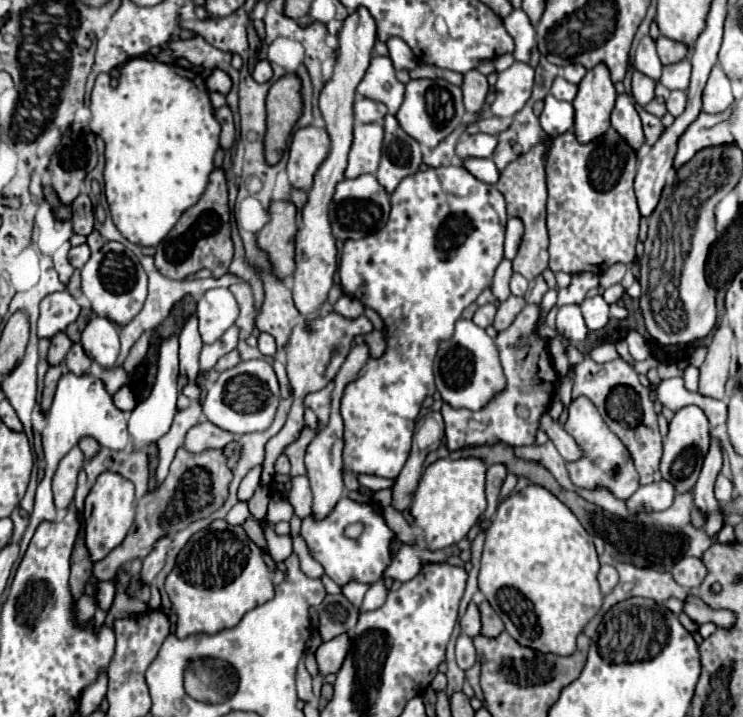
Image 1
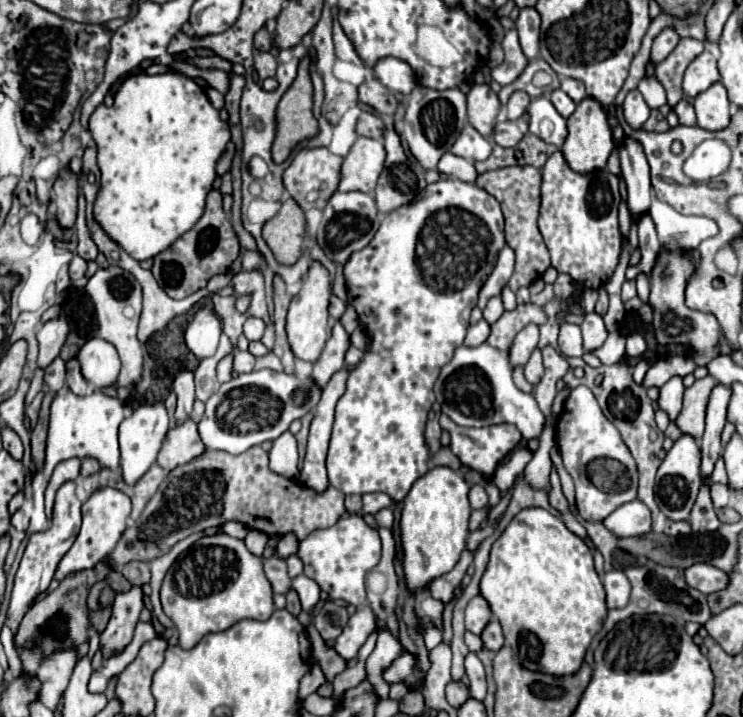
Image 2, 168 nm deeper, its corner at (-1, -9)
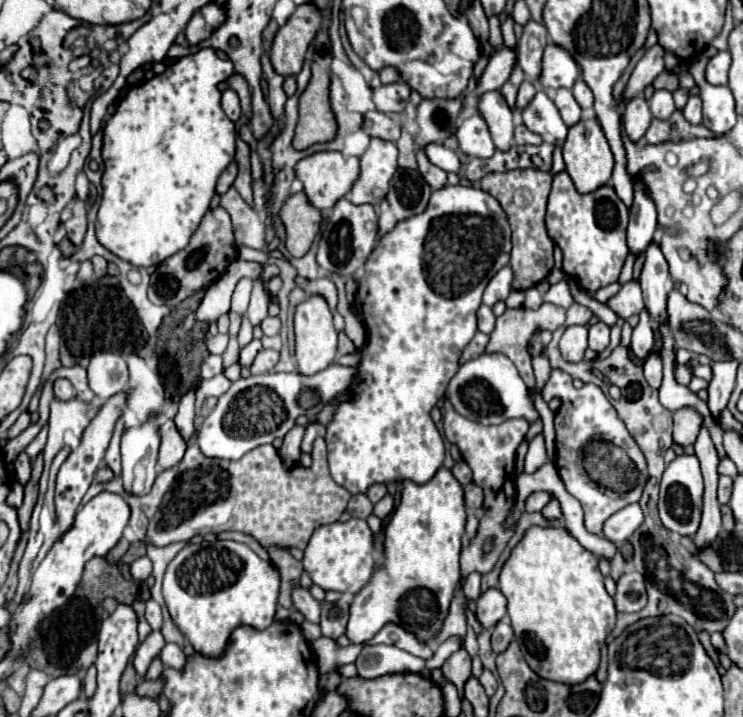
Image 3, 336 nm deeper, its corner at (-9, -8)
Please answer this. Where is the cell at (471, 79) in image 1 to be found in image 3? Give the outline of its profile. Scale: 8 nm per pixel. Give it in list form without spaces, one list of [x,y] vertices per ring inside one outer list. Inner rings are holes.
[[[488,91],[478,101],[478,111],[486,119],[492,141],[498,151],[506,151],[514,145],[512,141],[512,111],[508,109],[500,91]]]

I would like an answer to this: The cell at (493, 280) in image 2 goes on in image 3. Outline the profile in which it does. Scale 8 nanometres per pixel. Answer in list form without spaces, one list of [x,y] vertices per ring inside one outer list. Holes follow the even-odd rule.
[[[506,265],[490,279],[490,283],[484,291],[482,303],[492,307],[496,301],[504,301],[510,291],[512,291],[512,269]]]

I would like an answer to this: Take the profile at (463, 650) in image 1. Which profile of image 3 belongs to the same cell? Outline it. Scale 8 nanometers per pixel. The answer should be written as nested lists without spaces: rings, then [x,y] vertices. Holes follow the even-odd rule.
[[[484,669],[482,677],[480,677],[480,683],[482,683],[482,687],[484,687],[486,695],[488,695],[488,697],[492,697],[492,695],[494,695],[494,691],[496,691],[496,679],[494,679],[494,675],[492,675],[488,669]]]

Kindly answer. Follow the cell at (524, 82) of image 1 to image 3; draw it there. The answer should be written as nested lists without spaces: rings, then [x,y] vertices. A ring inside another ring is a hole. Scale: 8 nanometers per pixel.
[[[524,79],[522,81],[522,85],[520,85],[520,89],[518,89],[518,101],[516,101],[516,111],[520,113],[526,105],[528,105],[528,101],[532,99],[536,95],[536,87],[534,87],[534,83],[532,81],[528,81],[528,79]]]

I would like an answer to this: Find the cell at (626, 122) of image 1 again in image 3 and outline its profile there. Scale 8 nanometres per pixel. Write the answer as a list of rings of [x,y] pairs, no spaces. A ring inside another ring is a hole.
[[[634,183],[634,205],[628,225],[628,249],[634,257],[644,253],[654,239],[656,231],[656,207],[644,193],[642,183]]]

